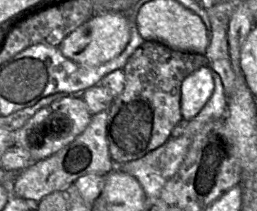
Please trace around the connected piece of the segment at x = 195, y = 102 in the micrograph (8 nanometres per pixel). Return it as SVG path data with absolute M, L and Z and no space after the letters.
M203 66L188 75L181 85L181 114L188 121L203 109L214 90L211 68Z

